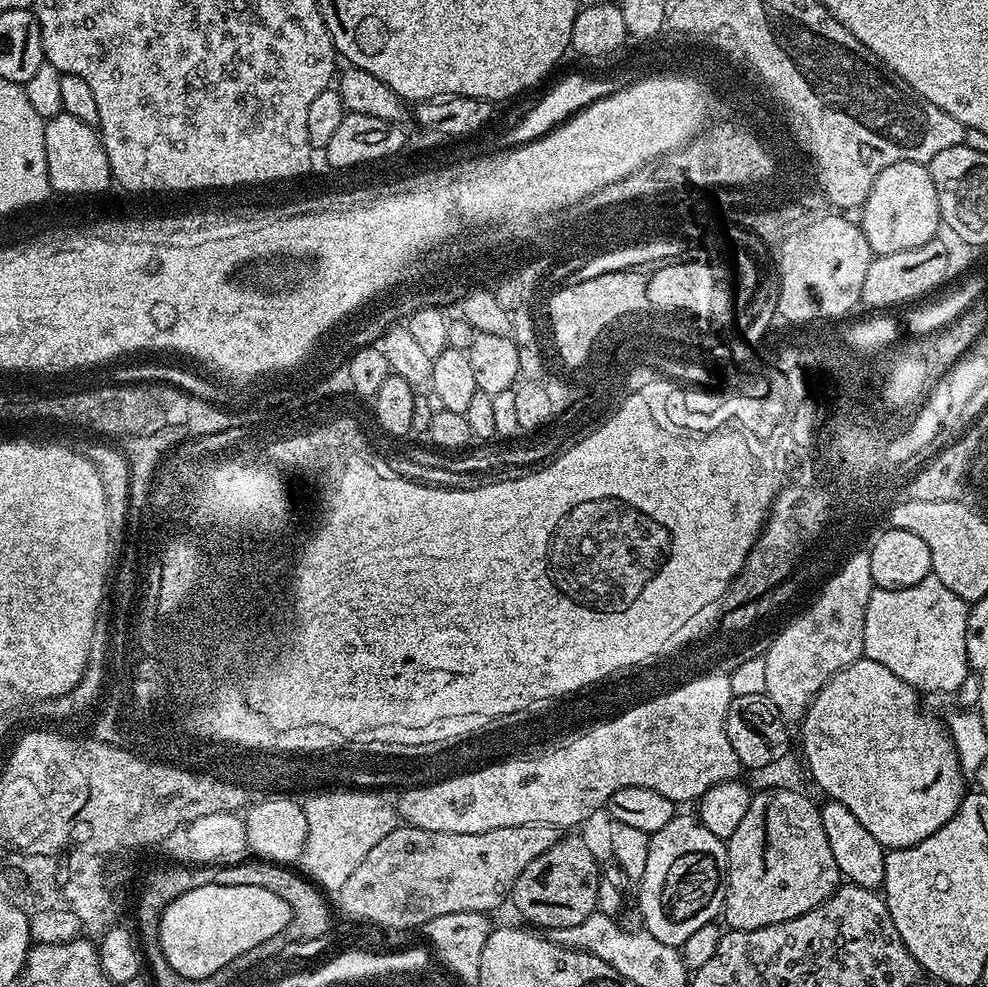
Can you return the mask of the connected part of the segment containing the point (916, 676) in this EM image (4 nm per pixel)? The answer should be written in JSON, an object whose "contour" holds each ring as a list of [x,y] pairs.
{"contour":[[[929,574],[925,580],[902,590],[873,587],[870,602],[866,602],[864,619],[863,659],[879,662],[895,676],[921,694],[927,692],[956,692],[970,677],[966,654],[966,626],[970,611],[969,601],[958,598],[954,590],[942,586],[938,577]]]}

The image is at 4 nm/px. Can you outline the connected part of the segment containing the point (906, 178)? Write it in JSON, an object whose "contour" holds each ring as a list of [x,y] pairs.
{"contour":[[[894,162],[878,174],[870,194],[864,199],[858,223],[870,242],[873,253],[894,254],[898,250],[910,250],[926,242],[937,239],[939,228],[942,228],[938,190],[930,178],[927,167],[918,162]]]}

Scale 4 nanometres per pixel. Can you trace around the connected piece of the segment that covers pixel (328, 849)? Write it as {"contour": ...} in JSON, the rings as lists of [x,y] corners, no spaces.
{"contour":[[[320,790],[317,792],[320,793],[310,797],[306,802],[303,801],[302,804],[306,818],[306,842],[298,864],[325,893],[336,894],[342,886],[346,886],[346,878],[350,878],[350,874],[358,870],[362,858],[366,858],[366,854],[370,854],[370,850],[374,850],[374,846],[378,846],[378,842],[382,842],[386,834],[390,834],[398,827],[398,813],[389,801],[387,804],[382,797],[378,796],[380,794],[372,790]]]}

